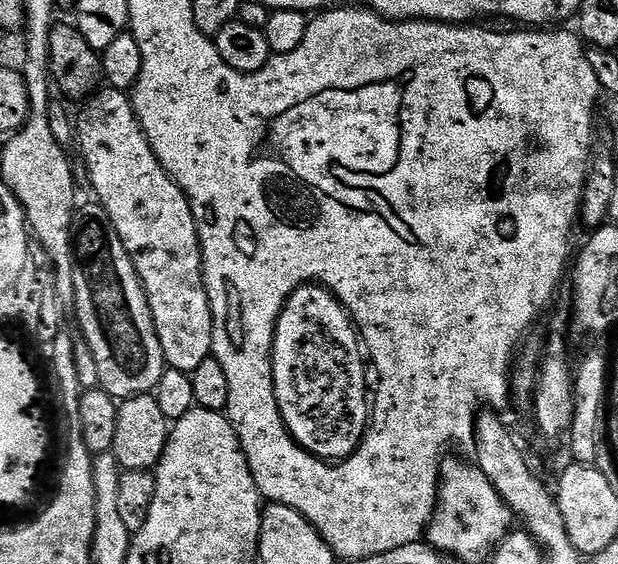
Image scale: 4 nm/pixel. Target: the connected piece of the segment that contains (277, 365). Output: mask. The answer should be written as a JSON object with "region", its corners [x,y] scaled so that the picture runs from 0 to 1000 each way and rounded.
{"region":[[[498,502],[494,507],[485,507],[468,525],[463,539],[458,543],[458,553],[451,557],[451,566],[447,569],[445,603],[440,605],[440,672],[445,677],[445,709],[471,775],[498,805],[508,807],[519,817],[558,817],[576,803],[578,793],[583,791],[589,778],[589,770],[599,746],[599,711],[595,713],[592,706],[592,656],[589,642],[592,649],[581,590],[558,544],[529,514],[529,509]]]}

